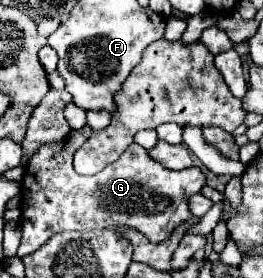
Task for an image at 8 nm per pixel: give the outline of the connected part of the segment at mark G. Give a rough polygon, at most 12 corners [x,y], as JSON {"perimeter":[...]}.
{"perimeter":[[89,133],[43,145],[21,187],[17,257],[55,233],[127,227],[153,243],[191,219],[199,167],[131,143],[79,177]]}

